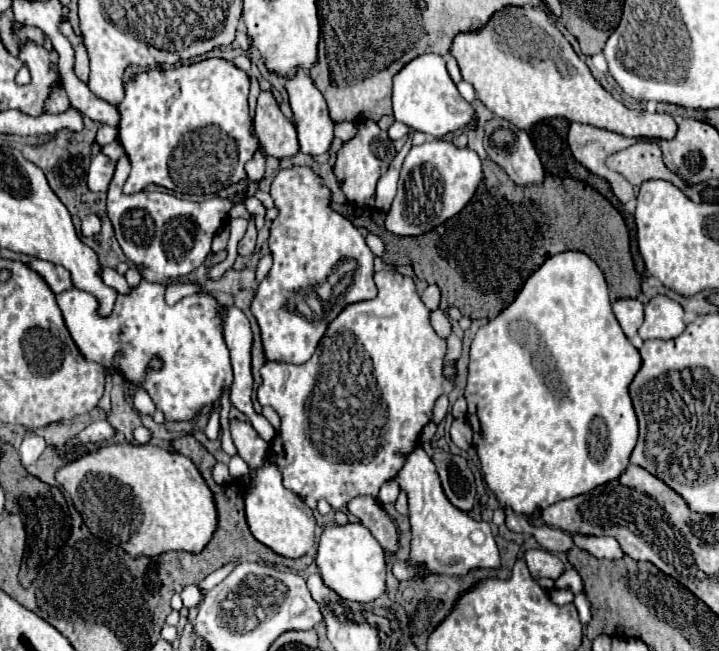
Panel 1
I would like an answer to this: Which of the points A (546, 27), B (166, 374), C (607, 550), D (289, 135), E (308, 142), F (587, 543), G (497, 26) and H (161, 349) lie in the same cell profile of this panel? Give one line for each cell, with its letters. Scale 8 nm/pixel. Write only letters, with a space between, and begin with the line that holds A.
A G
B H
C F
D
E

